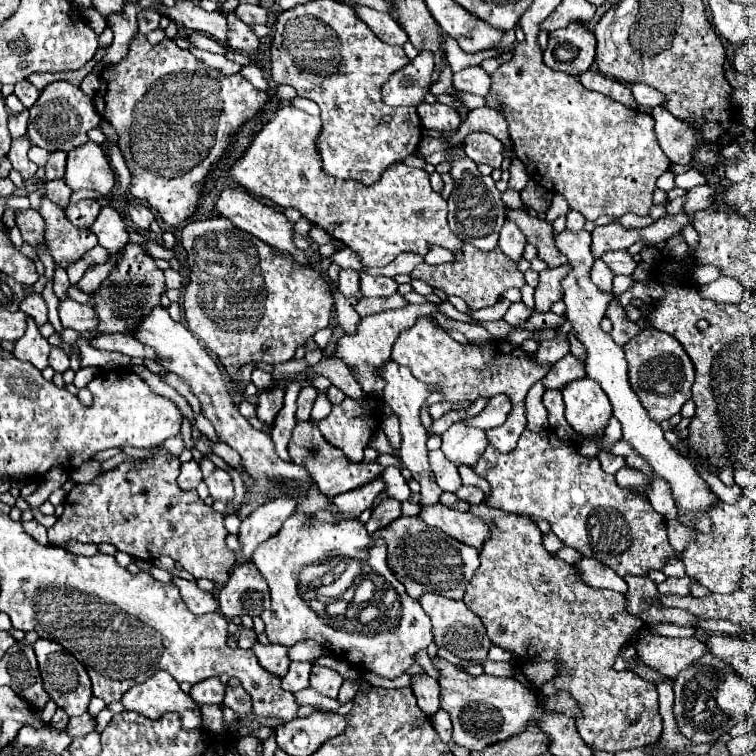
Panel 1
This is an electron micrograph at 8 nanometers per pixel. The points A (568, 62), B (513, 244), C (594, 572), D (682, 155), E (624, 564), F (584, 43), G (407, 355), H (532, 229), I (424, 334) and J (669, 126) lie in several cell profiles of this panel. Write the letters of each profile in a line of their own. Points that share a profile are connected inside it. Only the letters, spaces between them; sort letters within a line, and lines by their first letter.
A F
B
C
D J
E
G I
H

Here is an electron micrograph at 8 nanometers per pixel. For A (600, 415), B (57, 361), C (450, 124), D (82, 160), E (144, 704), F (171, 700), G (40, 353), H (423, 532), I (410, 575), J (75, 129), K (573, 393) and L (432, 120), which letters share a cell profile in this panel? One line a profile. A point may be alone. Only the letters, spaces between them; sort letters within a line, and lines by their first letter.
A K
B
C L
D
E F
G
H I
J

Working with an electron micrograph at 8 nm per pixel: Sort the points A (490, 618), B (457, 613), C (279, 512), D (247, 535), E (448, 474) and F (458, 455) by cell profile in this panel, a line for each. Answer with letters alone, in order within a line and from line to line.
A
B
C D
E
F

